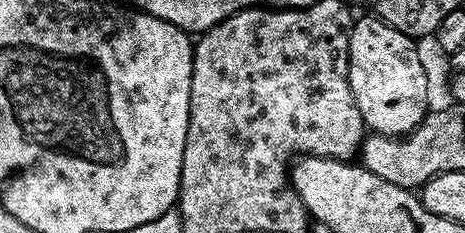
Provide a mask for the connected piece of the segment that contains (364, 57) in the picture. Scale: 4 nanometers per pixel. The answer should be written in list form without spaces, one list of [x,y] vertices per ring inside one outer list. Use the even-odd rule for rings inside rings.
[[[377,17],[353,20],[348,41],[348,81],[354,94],[356,105],[371,132],[391,137],[401,137],[414,131],[422,124],[422,118],[428,114],[426,102],[430,99],[430,79],[426,76],[426,67],[418,56],[415,40],[409,35],[392,29]]]

